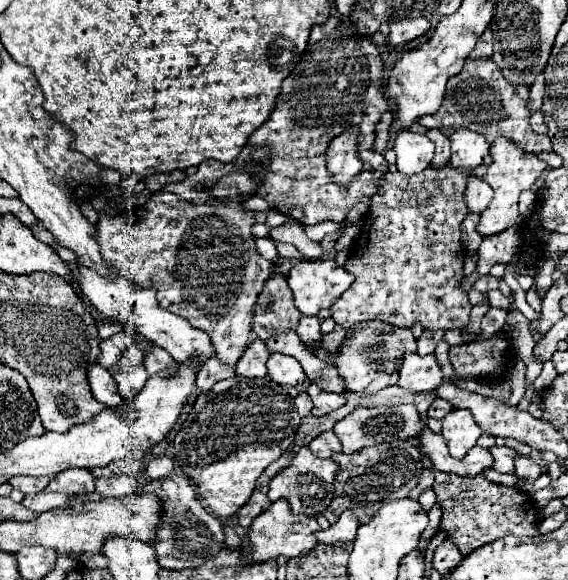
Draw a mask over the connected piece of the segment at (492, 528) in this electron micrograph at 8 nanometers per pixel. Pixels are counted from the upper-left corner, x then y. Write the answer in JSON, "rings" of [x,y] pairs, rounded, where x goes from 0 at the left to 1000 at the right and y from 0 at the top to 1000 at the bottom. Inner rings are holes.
{"rings":[[[769,812],[762,845],[768,852],[768,866],[780,871],[776,912],[787,916],[787,922],[801,933],[801,940],[808,943],[815,957],[826,957],[833,947],[854,936],[864,936],[871,929],[882,929],[896,919],[900,922],[945,922],[945,905],[949,905],[945,878],[935,867],[935,860],[914,843],[875,836],[868,829],[857,829],[850,819],[812,822],[812,819]],[[808,833],[815,833],[813,840],[808,840]],[[847,912],[857,916],[857,926],[850,933],[840,933],[840,916]]]}

